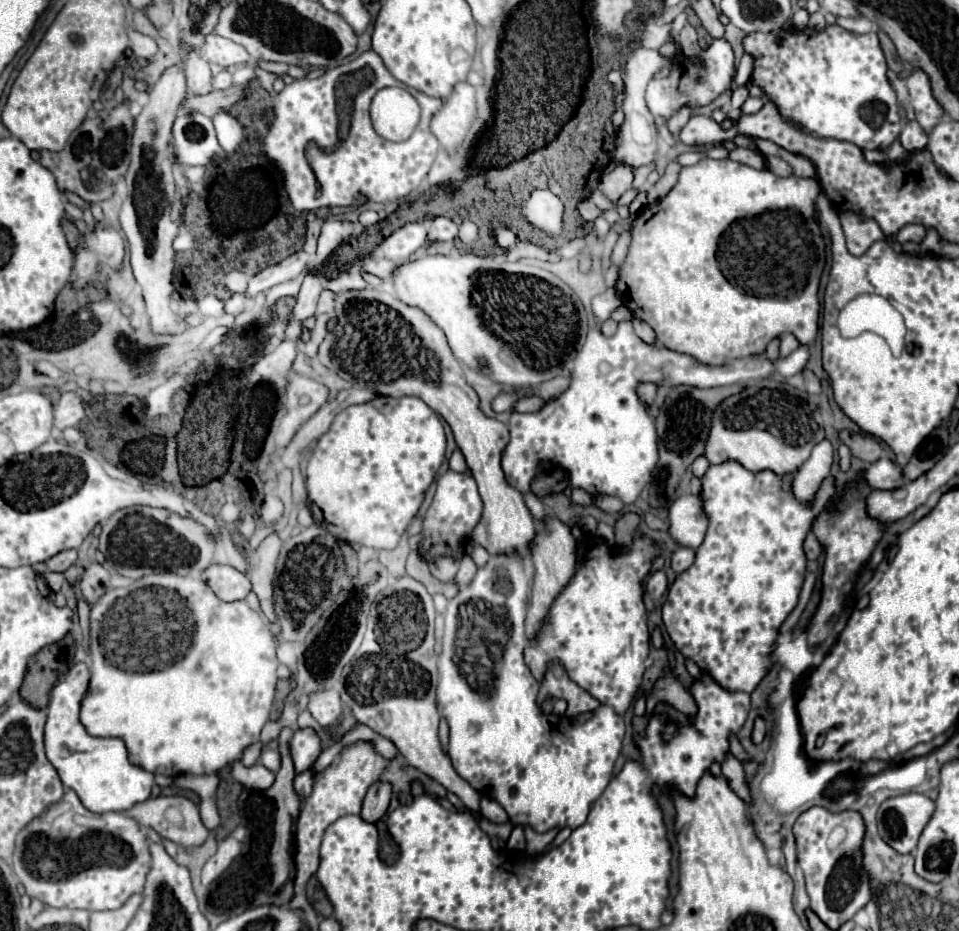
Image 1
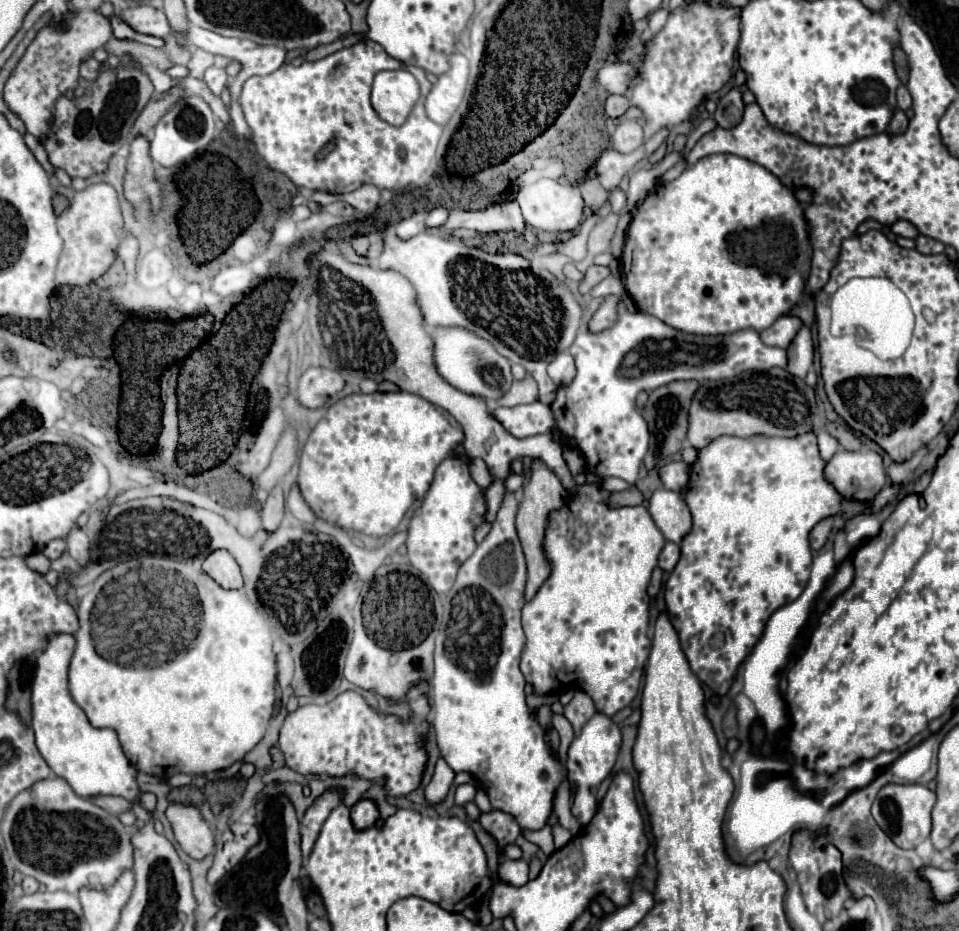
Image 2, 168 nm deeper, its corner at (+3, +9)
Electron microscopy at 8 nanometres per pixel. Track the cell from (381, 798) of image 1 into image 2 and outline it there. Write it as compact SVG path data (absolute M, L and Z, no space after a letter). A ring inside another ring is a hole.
M361 798L353 808L351 808L351 820L353 820L353 826L357 830L363 830L363 828L369 828L375 824L375 820L379 818L379 810L377 810L377 804L369 798Z

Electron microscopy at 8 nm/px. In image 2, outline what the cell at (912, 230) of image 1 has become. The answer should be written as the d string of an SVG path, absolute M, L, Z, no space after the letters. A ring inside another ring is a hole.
M899 220L899 222L895 222L893 226L891 226L891 230L897 234L897 236L905 236L905 238L917 238L917 228L911 224L911 222L907 222L907 220Z

